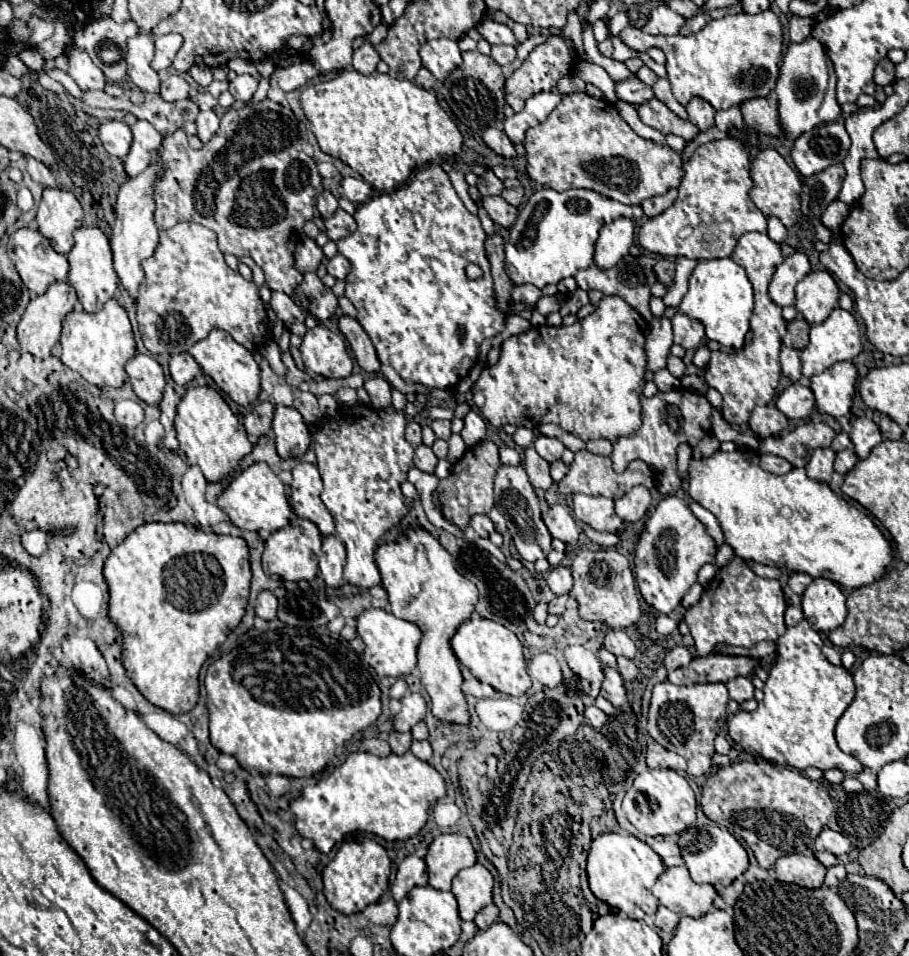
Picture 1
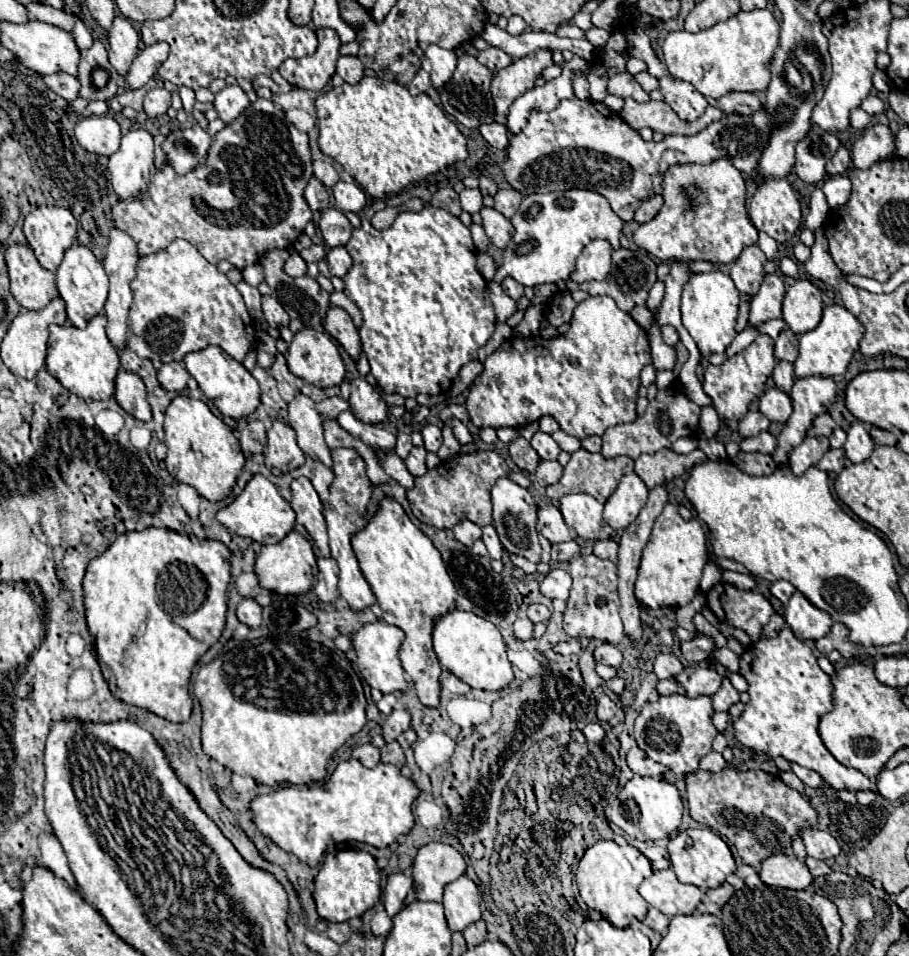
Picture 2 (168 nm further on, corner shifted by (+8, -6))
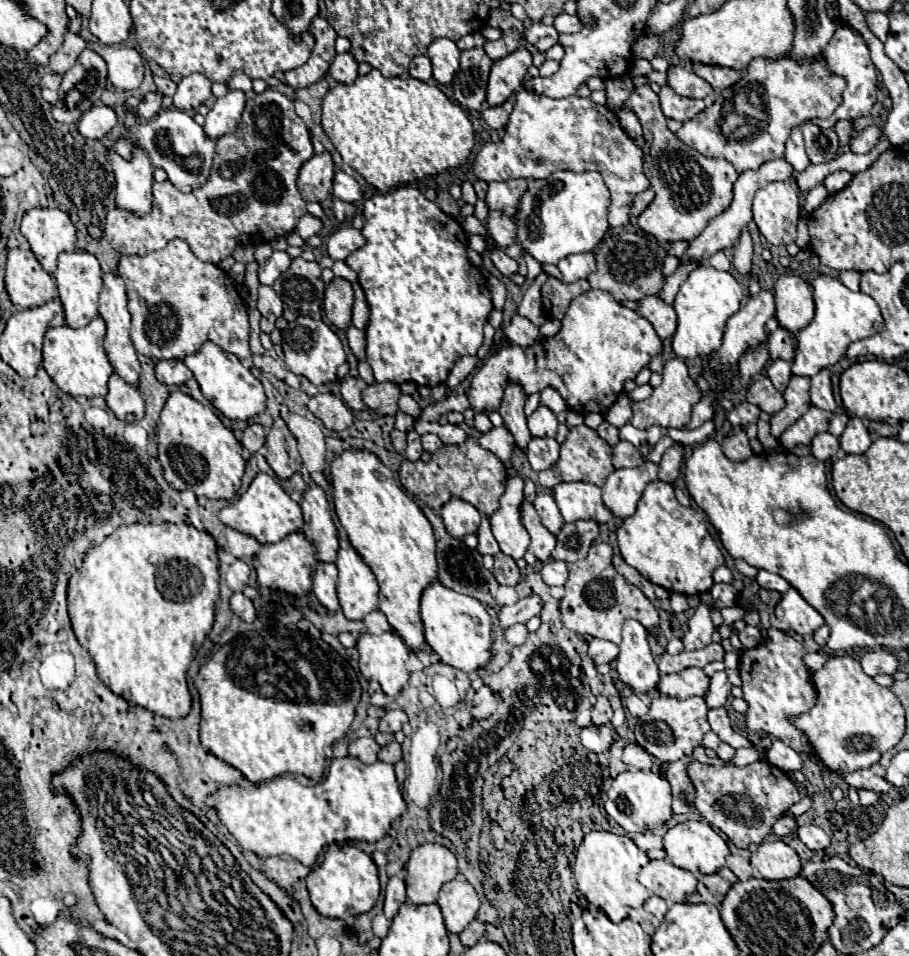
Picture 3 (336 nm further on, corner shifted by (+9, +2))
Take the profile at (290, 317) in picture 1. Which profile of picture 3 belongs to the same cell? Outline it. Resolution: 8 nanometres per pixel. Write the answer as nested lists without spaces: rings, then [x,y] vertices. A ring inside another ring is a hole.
[[[260,285],[260,289],[258,289],[258,311],[262,313],[262,317],[266,317],[270,321],[276,321],[282,315],[282,301],[274,293],[272,287]]]

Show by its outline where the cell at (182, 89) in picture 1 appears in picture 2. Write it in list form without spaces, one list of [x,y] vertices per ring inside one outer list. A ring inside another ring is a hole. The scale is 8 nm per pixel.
[[[155,87],[155,89],[147,91],[147,95],[145,95],[145,113],[149,117],[165,115],[169,107],[171,107],[171,91],[167,91],[165,87]]]

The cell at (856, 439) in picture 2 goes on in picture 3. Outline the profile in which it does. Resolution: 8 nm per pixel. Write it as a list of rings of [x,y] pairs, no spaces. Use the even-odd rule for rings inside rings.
[[[852,417],[850,423],[846,425],[844,433],[840,435],[840,447],[846,453],[854,453],[854,455],[862,455],[868,447],[870,447],[870,435],[868,429],[864,427],[864,423],[858,417]]]

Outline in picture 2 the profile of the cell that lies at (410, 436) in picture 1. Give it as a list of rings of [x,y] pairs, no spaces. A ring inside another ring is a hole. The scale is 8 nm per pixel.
[[[399,433],[397,435],[397,445],[395,445],[395,453],[401,457],[401,459],[407,459],[407,455],[409,455],[409,451],[411,451],[411,447],[413,447],[413,443],[411,443],[411,435],[409,433]]]

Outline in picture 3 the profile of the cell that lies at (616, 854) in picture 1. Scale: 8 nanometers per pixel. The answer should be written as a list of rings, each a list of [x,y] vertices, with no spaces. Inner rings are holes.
[[[592,831],[584,835],[582,845],[576,851],[574,877],[580,893],[588,903],[600,907],[612,923],[620,923],[628,917],[630,907],[642,907],[642,903],[652,895],[646,887],[638,883],[638,869],[648,861],[648,857],[634,845],[626,835],[614,835],[608,831]]]

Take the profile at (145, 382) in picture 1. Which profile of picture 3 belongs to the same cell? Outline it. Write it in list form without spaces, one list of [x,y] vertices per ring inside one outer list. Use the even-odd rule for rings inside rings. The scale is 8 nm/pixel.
[[[116,373],[110,375],[108,381],[108,395],[104,397],[106,405],[112,409],[112,413],[126,423],[140,421],[144,417],[144,399],[138,389],[132,389],[126,381],[120,381]]]

